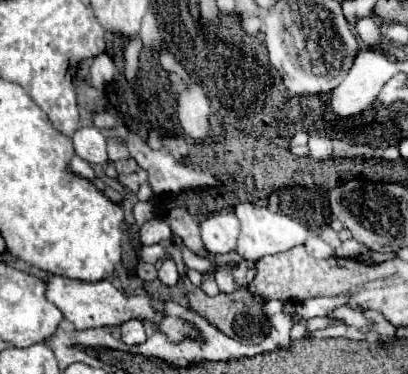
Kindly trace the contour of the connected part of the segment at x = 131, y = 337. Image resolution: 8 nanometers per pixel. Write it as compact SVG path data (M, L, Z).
M129 320L121 326L121 340L127 344L127 346L133 346L133 344L141 344L147 340L147 334L145 334L145 328L143 328L143 322L141 320Z

